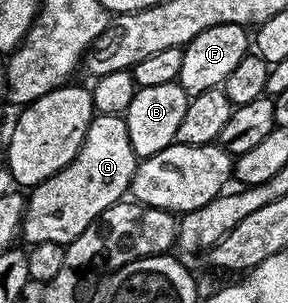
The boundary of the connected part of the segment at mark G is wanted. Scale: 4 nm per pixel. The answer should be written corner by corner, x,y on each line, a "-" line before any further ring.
97,114
71,164
28,191
20,237
26,238
29,244
73,242
79,232
91,225
104,210
126,197
132,187
138,161
137,153
131,148
131,136
127,136
124,117
119,114

